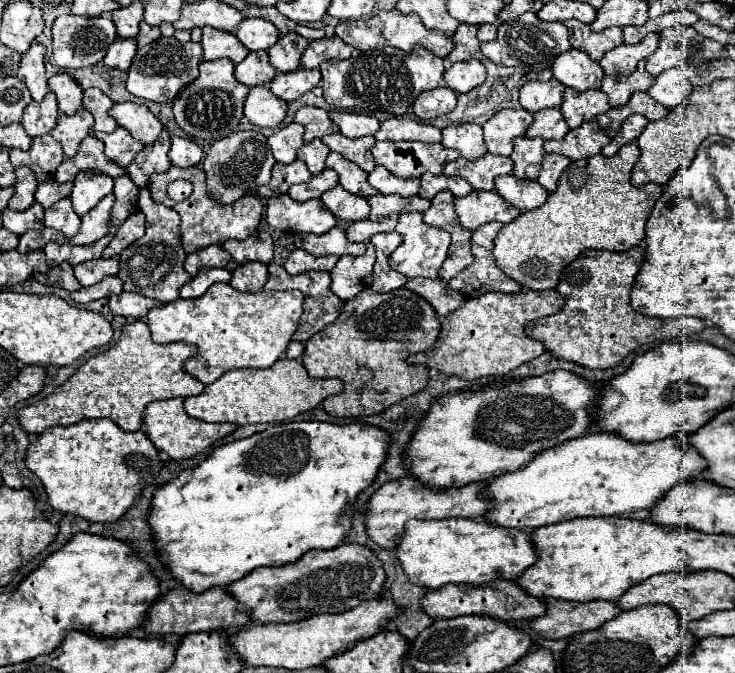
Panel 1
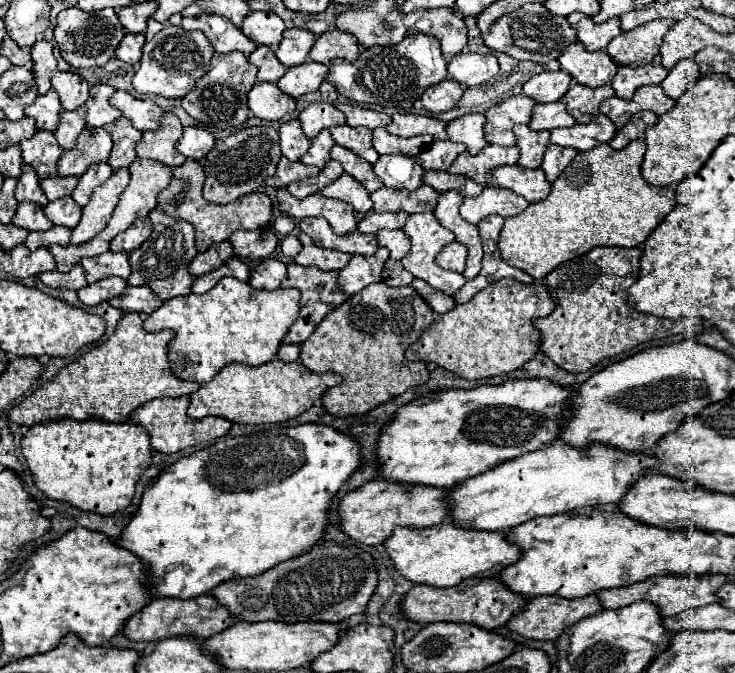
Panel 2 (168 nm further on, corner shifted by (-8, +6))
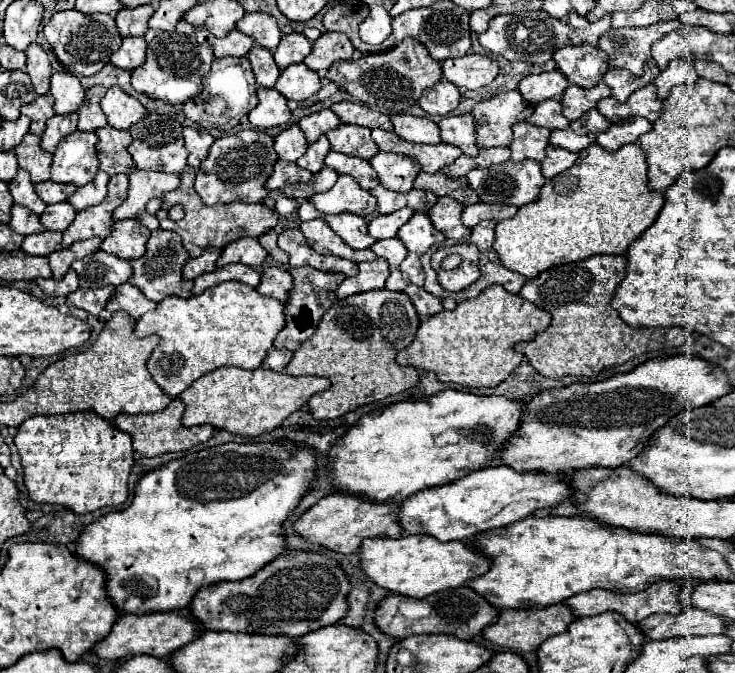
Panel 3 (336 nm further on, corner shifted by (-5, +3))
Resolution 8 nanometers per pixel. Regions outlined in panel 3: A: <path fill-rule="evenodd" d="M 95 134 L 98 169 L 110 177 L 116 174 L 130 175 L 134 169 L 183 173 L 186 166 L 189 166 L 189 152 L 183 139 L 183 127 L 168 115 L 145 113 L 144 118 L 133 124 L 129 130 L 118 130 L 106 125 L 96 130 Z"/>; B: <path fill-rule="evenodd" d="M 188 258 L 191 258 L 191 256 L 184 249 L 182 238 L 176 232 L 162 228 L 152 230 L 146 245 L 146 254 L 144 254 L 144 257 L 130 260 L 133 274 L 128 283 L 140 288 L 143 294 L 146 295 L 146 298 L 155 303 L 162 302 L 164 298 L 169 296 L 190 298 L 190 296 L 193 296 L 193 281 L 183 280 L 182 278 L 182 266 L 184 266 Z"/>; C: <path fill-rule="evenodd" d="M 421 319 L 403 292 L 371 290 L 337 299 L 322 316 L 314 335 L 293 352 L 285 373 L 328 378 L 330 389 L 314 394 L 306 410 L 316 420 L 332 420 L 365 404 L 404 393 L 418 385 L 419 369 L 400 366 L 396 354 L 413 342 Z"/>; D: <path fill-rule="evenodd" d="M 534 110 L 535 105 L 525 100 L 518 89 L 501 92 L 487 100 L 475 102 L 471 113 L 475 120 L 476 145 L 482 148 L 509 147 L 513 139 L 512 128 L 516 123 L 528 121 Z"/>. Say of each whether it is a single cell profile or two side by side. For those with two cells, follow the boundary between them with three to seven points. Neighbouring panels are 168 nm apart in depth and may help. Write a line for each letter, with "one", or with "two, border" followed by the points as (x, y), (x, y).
A: two, border (129, 130), (132, 141), (128, 146), (128, 153), (137, 168)
B: one
C: one
D: one

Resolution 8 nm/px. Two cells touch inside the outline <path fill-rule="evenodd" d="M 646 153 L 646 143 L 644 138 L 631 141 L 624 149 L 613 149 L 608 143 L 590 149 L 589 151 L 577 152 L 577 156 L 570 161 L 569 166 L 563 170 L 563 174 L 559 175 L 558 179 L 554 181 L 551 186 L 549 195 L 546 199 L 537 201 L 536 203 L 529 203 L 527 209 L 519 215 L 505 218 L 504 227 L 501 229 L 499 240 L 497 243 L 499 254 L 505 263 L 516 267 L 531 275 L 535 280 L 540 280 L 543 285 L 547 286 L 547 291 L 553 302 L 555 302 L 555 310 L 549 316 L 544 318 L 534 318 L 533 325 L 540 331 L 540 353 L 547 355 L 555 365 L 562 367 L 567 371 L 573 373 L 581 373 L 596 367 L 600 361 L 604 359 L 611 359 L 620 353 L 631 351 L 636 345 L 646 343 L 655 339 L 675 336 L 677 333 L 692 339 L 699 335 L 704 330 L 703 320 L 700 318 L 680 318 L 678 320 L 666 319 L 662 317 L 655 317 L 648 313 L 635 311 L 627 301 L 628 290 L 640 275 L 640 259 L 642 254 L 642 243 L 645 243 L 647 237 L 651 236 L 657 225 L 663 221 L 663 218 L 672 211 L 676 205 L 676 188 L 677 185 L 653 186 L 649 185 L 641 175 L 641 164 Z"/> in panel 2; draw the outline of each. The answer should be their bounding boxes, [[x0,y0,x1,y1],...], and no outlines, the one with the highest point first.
[[497,138,677,280],[533,247,704,373]]

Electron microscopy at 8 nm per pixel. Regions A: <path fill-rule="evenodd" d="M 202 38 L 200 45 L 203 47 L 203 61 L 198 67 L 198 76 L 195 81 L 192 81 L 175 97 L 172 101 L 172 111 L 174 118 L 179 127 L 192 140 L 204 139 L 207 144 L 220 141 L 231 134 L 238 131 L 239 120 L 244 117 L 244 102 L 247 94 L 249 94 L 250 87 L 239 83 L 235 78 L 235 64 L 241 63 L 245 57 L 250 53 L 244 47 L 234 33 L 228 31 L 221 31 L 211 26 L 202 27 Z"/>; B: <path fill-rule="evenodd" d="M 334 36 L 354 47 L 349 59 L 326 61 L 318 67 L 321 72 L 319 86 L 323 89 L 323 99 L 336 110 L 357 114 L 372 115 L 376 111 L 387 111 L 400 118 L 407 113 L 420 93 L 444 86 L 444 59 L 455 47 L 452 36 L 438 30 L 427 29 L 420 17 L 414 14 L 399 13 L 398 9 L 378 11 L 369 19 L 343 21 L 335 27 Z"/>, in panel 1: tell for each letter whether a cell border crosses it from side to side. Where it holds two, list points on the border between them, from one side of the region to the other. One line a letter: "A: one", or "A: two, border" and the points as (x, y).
A: two, border (204, 60), (225, 57), (234, 64)
B: two, border (354, 50), (368, 50), (389, 45), (406, 52), (416, 45), (422, 45), (442, 58)

